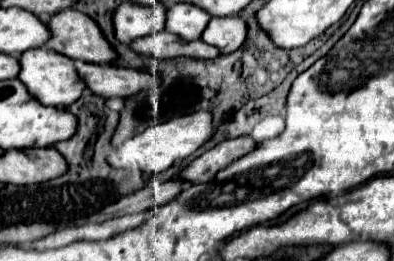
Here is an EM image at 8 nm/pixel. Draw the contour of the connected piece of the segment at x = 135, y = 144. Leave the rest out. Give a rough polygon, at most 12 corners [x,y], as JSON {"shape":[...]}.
{"shape":[[213,114],[173,116],[109,156],[159,174],[213,138]]}

